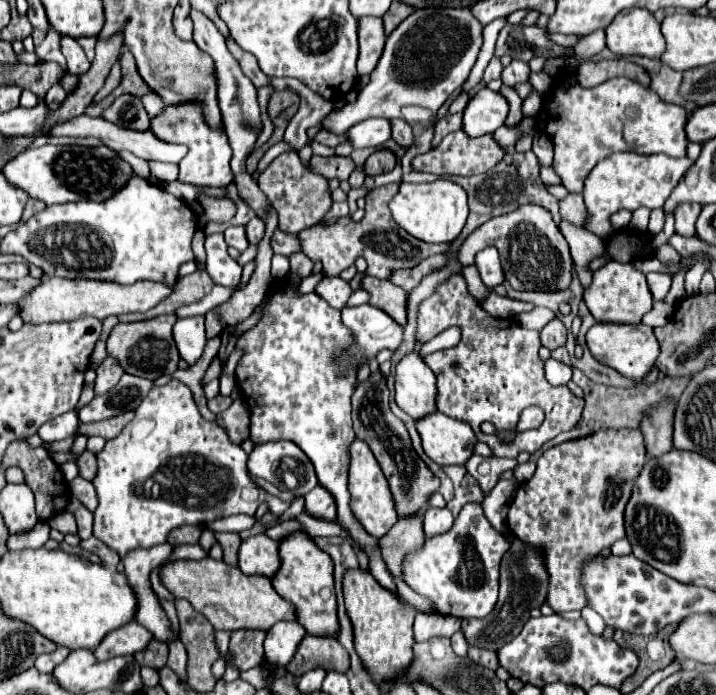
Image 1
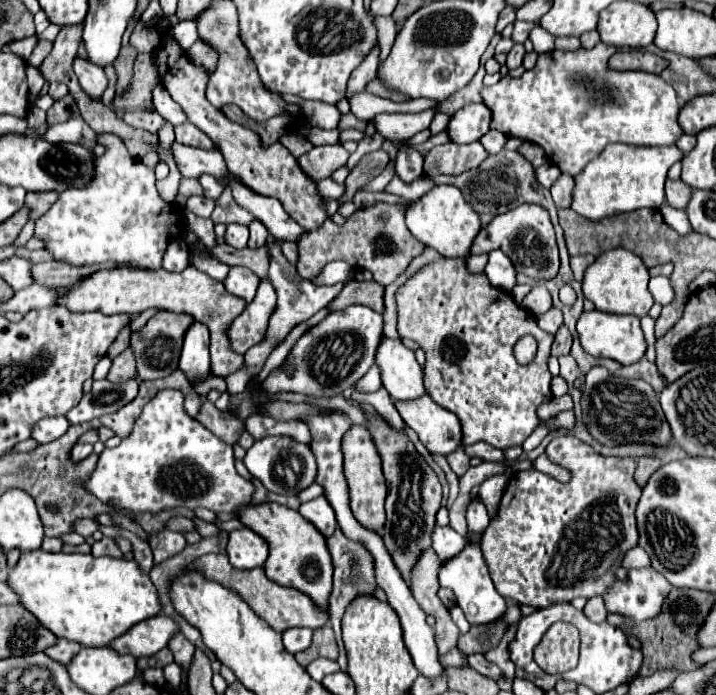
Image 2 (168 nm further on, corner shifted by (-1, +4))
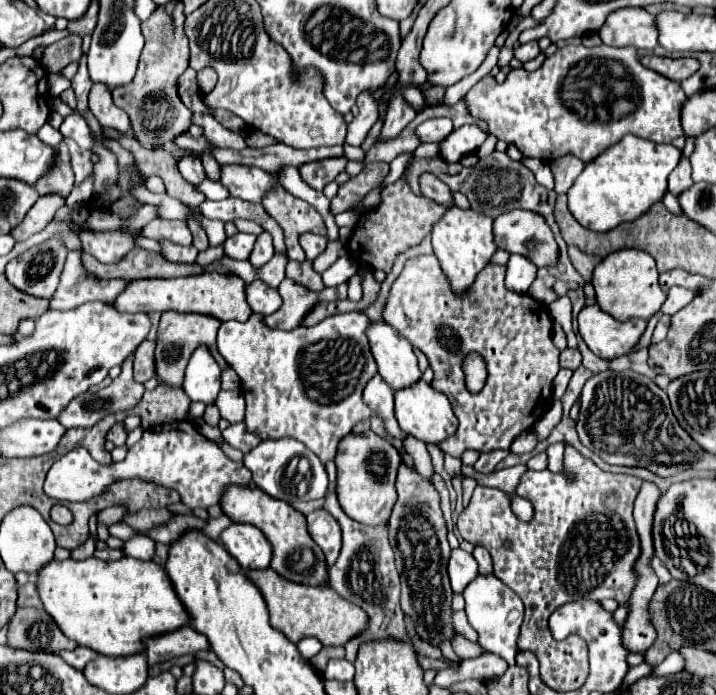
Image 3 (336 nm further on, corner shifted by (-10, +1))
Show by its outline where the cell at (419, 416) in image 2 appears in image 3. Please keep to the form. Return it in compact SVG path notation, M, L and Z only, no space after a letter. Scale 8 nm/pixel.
M419 381L419 383L415 383L415 387L409 387L403 391L395 391L395 417L399 421L399 427L405 433L413 435L415 439L419 439L423 443L433 443L433 445L439 445L445 439L449 439L451 435L455 435L455 431L459 427L459 421L453 415L449 399L443 393L435 391L425 381Z

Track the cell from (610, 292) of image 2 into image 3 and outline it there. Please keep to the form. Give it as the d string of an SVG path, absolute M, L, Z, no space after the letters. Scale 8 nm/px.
M621 249L607 255L593 271L593 287L597 293L597 305L607 311L611 317L619 321L627 321L633 317L649 319L653 317L661 305L665 303L665 293L657 283L655 259L641 249Z

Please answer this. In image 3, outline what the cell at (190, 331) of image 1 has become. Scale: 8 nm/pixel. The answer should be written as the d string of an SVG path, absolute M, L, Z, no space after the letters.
M199 345L191 355L183 389L193 401L215 403L217 393L221 391L221 367L207 345Z

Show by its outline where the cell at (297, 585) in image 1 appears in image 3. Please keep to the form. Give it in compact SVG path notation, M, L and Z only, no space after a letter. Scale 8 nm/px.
M229 487L227 495L223 495L223 513L233 523L251 523L263 531L263 535L273 545L273 559L271 567L285 577L287 581L301 583L301 585L327 585L329 583L329 569L325 563L325 555L313 537L307 531L307 523L303 513L293 509L289 503L281 499L273 499L267 493L251 487Z

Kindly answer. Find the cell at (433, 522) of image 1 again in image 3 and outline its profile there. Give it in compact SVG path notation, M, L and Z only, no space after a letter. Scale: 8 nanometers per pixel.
M461 547L459 549L453 549L451 551L451 557L449 557L447 571L449 571L449 579L451 579L453 591L459 591L461 593L463 587L467 587L467 583L477 575L475 557L471 553L463 551Z

